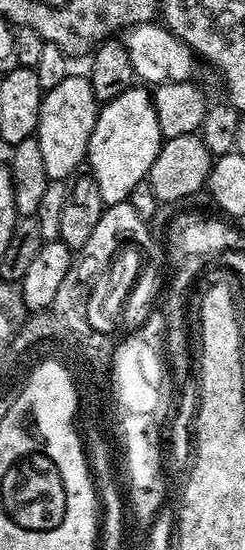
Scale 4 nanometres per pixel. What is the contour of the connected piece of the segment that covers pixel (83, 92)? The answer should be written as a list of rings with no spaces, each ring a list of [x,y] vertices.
[[[69,75],[62,79],[62,83],[58,83],[58,87],[47,90],[41,96],[40,114],[34,136],[38,139],[38,147],[42,147],[42,159],[49,181],[71,178],[85,164],[97,112],[96,96],[87,76],[84,75]]]

